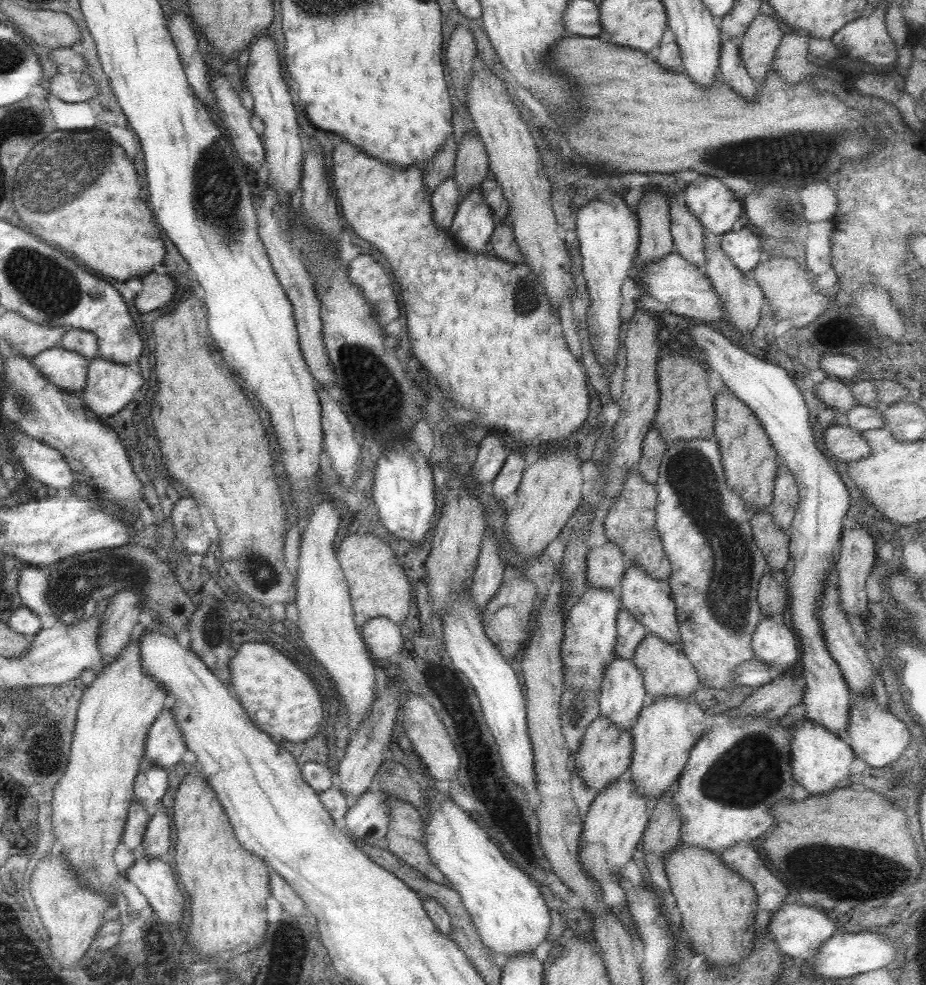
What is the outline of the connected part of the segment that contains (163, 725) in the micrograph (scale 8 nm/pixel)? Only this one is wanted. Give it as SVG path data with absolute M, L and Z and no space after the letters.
M168 697L164 700L164 706L158 718L155 718L147 730L144 743L143 758L149 758L150 763L166 770L181 761L181 757L188 750L179 733L172 707L173 699Z

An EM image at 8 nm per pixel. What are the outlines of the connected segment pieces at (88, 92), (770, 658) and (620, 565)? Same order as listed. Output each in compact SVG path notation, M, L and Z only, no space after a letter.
M81 72L54 74L49 79L49 94L61 102L87 102L97 94L97 85L91 75Z
M764 616L755 626L750 641L753 657L769 665L772 674L783 673L799 656L795 631L779 618Z
M606 541L585 554L585 584L600 589L617 589L626 561L615 543Z

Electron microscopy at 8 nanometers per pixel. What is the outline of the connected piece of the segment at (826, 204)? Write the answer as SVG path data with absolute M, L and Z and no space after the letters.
M813 182L797 190L797 199L802 206L804 223L833 220L837 211L837 200L833 190L825 182Z

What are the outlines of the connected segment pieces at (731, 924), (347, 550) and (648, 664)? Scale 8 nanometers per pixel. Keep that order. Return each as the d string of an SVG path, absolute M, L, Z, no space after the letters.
M681 842L664 856L662 865L669 884L670 895L674 898L675 906L679 911L679 930L687 934L690 954L703 955L709 966L715 967L727 967L743 961L743 957L747 957L755 940L753 920L756 898L755 889L751 883L739 877L735 871L727 869L723 861L719 859L719 854Z
M357 532L342 540L336 557L346 580L355 625L361 628L367 620L377 617L385 617L395 624L403 624L411 600L410 584L392 547L375 536L360 536Z
M646 633L645 637L639 641L632 660L641 673L644 690L652 700L663 696L691 697L699 688L695 669L687 657L679 649L672 647L671 644L653 634Z

